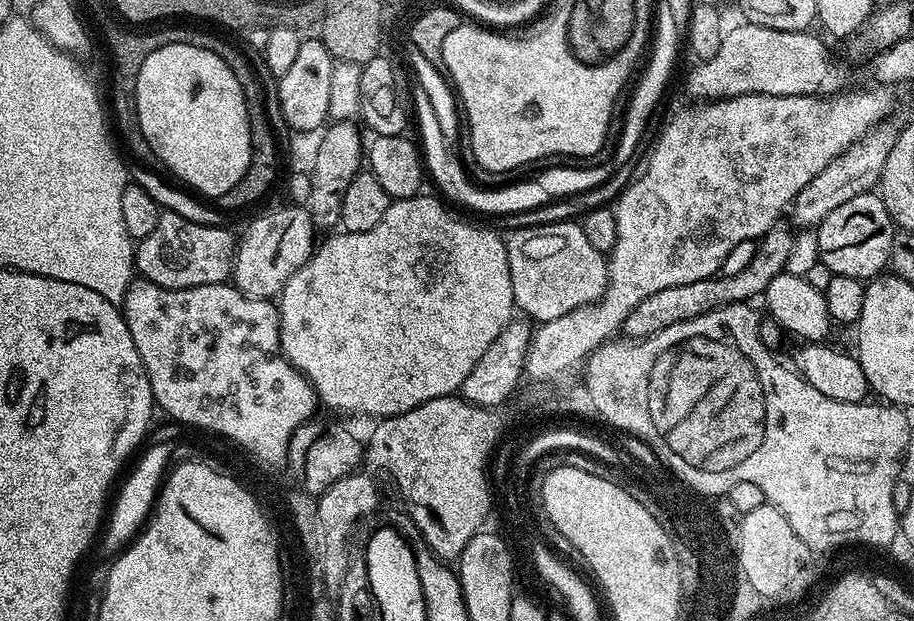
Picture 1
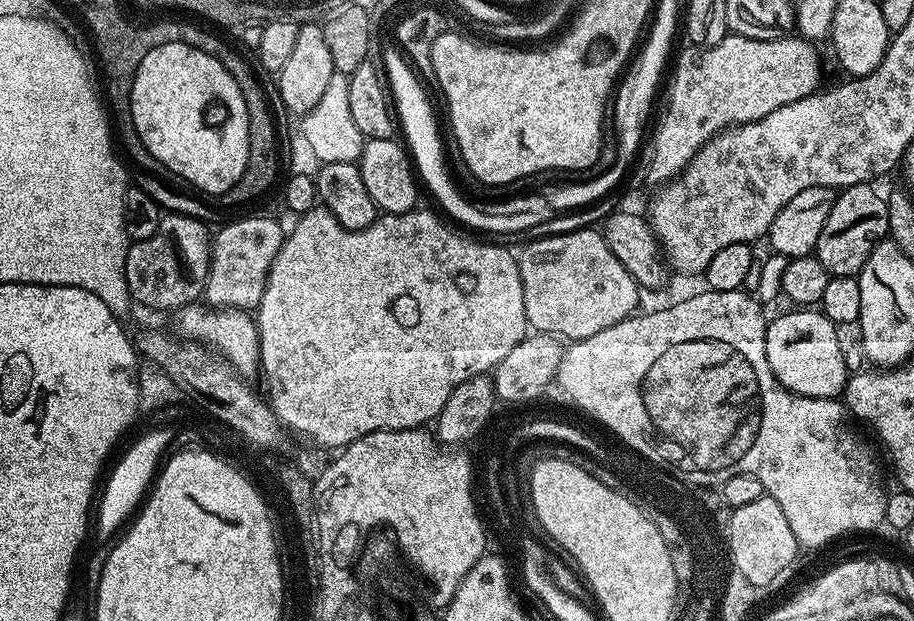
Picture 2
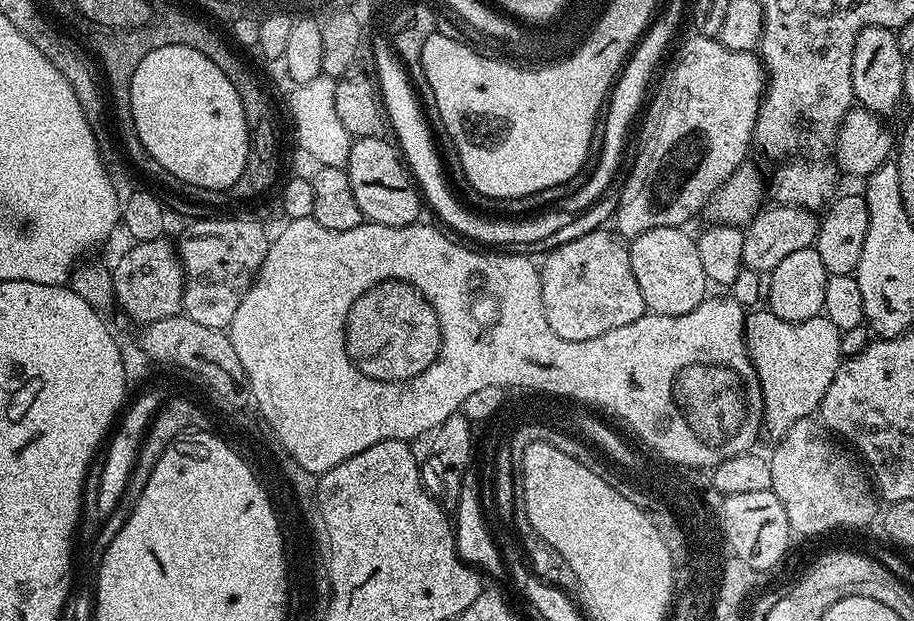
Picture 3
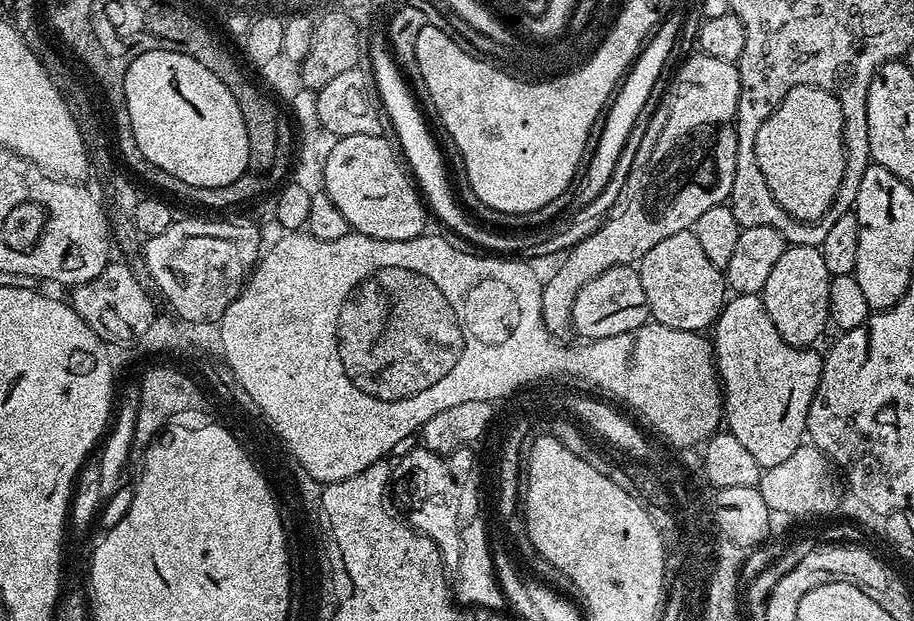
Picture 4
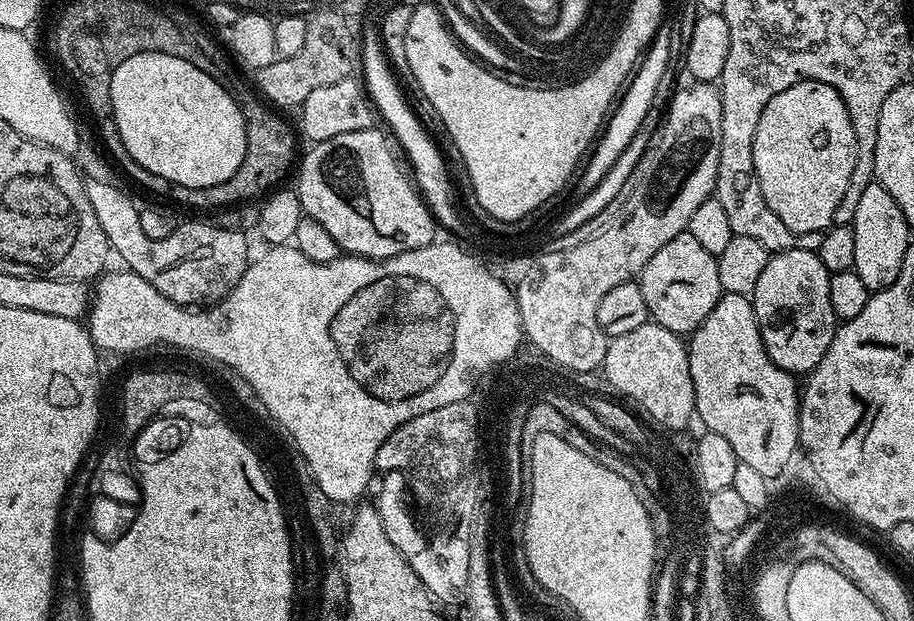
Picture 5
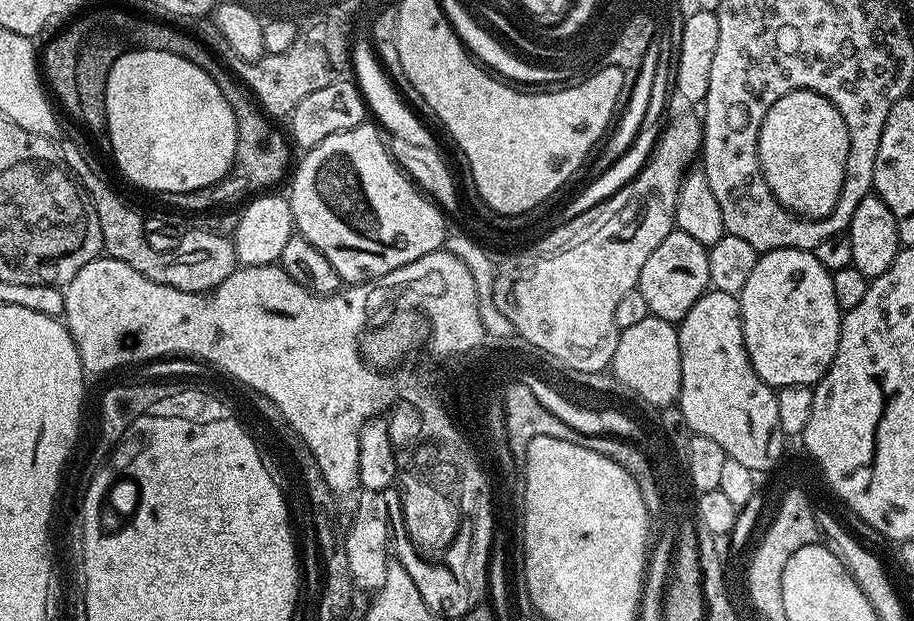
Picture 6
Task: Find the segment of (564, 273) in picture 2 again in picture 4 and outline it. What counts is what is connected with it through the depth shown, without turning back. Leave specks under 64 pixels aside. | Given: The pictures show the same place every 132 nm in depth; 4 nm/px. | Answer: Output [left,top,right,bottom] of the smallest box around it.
[571,264,650,341]

